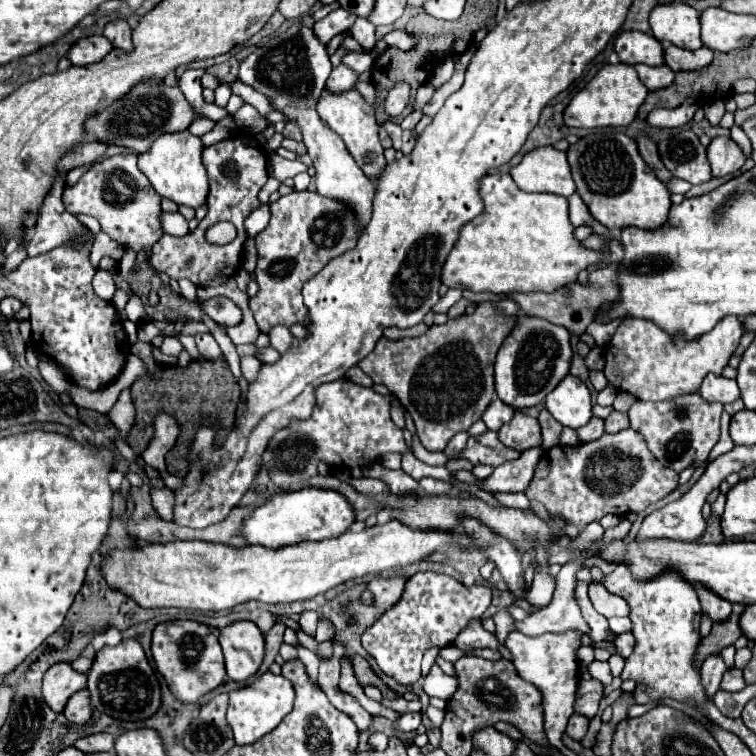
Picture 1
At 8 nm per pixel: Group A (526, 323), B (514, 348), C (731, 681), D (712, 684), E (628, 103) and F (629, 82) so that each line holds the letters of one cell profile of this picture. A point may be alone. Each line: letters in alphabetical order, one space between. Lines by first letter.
A B
C
D
E F

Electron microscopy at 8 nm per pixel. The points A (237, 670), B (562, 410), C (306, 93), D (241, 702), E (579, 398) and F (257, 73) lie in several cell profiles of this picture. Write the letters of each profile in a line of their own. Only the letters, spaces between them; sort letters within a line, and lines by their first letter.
A
B E
C F
D

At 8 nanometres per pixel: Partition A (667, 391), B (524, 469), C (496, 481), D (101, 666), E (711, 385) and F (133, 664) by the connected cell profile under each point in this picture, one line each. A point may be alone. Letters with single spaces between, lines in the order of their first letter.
A
B C
D F
E

